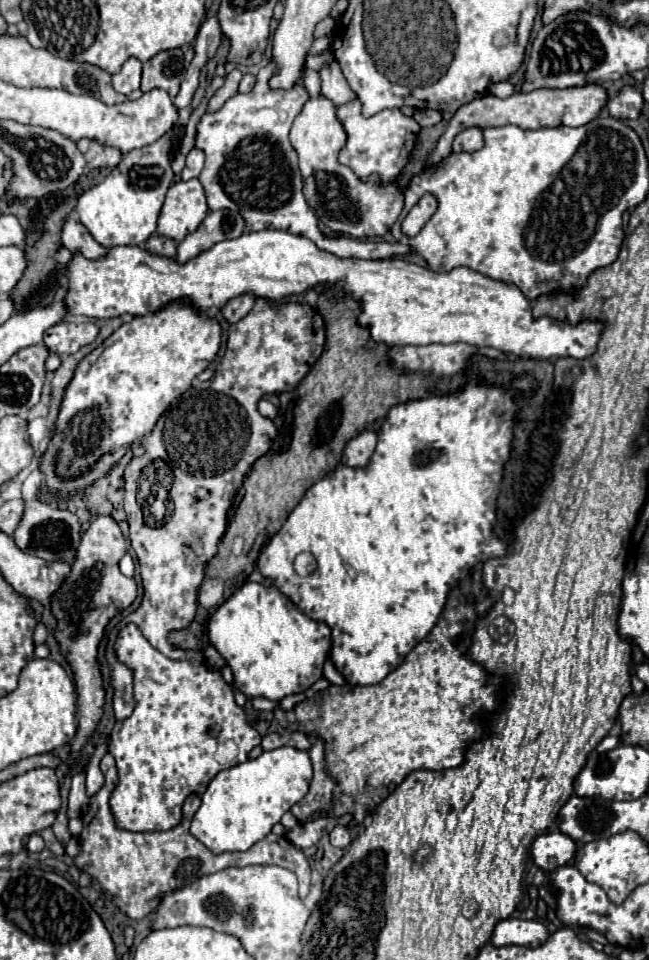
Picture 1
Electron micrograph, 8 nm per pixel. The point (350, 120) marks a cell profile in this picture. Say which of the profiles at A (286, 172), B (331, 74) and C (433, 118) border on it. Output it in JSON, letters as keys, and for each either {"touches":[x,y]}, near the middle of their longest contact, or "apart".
{"A":"apart","B":{"touches":[346,102]},"C":{"touches":[416,121]}}

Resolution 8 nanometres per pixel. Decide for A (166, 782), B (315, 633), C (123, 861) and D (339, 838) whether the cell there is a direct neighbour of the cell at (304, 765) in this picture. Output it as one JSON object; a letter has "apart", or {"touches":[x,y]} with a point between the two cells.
{"A":{"touches":[219,772]},"B":"apart","C":{"touches":[209,848]},"D":"apart"}

